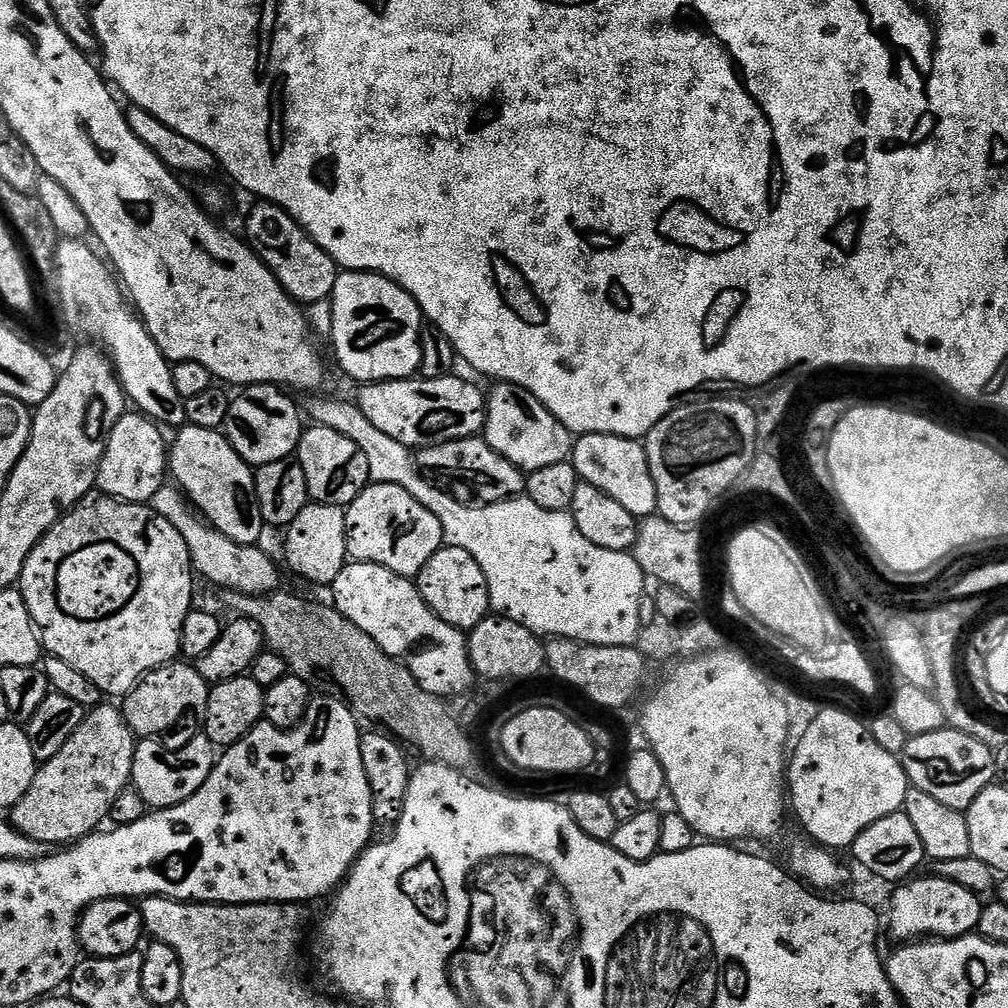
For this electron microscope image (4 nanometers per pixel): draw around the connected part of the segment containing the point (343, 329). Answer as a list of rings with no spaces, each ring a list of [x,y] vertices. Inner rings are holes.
[[[341,271],[331,297],[332,348],[340,368],[361,385],[378,380],[407,380],[420,370],[422,313],[405,288],[378,272]]]

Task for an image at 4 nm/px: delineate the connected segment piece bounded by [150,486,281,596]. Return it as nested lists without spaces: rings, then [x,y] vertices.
[[[179,487],[160,488],[150,501],[150,507],[162,518],[166,518],[166,522],[170,522],[170,526],[174,526],[178,534],[182,534],[182,542],[186,542],[186,550],[190,550],[193,569],[199,575],[201,572],[210,583],[217,584],[220,590],[241,592],[244,596],[266,596],[281,587],[281,565],[277,561],[266,558],[266,554],[262,554],[262,550],[254,544],[239,544],[226,538],[226,534],[222,534],[197,515]]]

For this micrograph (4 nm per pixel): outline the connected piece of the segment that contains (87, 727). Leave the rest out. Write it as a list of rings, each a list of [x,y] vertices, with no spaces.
[[[107,703],[91,709],[78,730],[70,734],[66,746],[37,767],[30,790],[10,810],[13,826],[26,838],[49,846],[67,846],[81,840],[108,820],[114,798],[129,787],[138,740],[124,721],[123,711]]]

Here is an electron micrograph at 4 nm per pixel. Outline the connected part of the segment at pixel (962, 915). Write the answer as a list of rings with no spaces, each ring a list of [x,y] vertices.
[[[924,875],[909,879],[895,889],[892,909],[886,917],[886,928],[892,931],[896,942],[915,942],[921,938],[956,940],[975,933],[982,907],[981,897],[966,890],[966,886],[958,886],[958,882],[950,882],[941,876]]]

